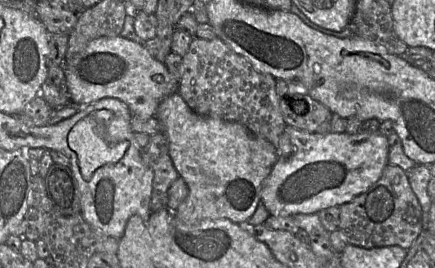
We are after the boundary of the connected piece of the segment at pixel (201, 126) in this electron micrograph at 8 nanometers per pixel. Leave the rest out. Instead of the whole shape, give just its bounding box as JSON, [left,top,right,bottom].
[157,93,278,223]

